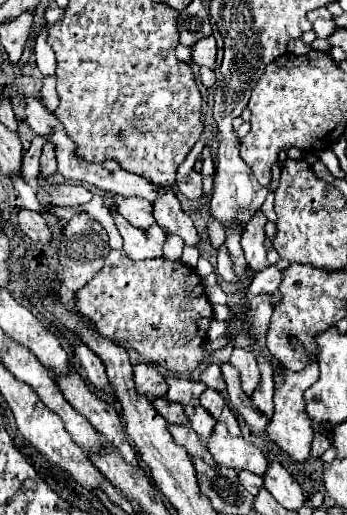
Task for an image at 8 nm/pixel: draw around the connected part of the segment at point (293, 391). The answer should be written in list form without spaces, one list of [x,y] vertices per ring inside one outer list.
[[[313,362],[311,366],[307,366],[307,370],[303,370],[303,374],[291,374],[287,370],[287,382],[283,382],[283,386],[275,386],[275,414],[271,418],[271,424],[267,428],[269,440],[273,444],[277,444],[283,452],[289,454],[291,460],[295,462],[305,462],[309,458],[311,452],[311,442],[313,442],[313,428],[311,422],[307,422],[307,414],[303,414],[303,392],[317,382],[319,378],[319,366],[317,362]]]

